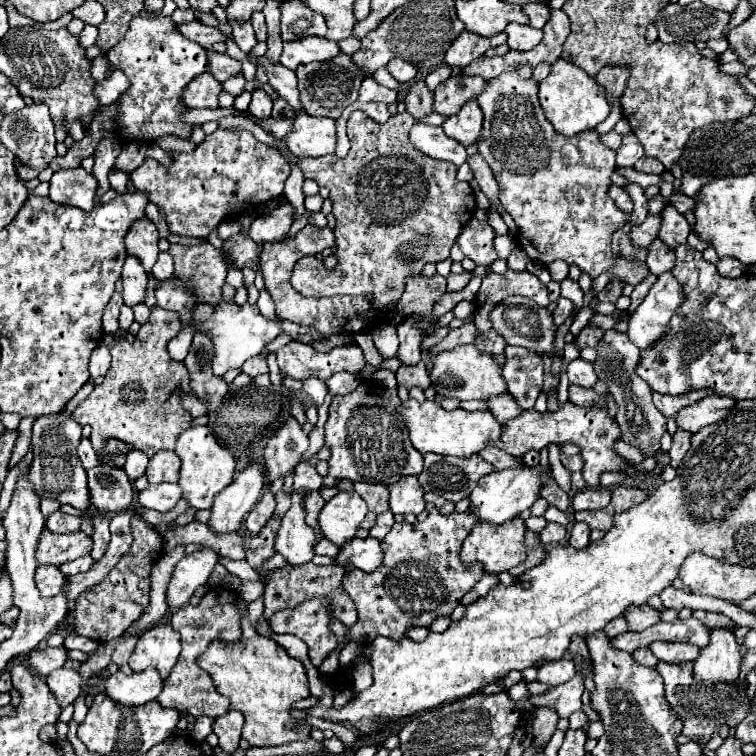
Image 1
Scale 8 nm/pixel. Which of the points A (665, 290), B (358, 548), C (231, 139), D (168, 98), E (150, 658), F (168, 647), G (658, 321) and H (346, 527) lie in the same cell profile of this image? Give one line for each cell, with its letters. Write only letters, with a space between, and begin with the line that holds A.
A G
B
C
D
E F
H

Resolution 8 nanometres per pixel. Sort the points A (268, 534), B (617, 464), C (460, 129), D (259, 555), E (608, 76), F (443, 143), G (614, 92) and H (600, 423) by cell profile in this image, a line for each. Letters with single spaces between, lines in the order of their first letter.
A D
B H
C
E G
F

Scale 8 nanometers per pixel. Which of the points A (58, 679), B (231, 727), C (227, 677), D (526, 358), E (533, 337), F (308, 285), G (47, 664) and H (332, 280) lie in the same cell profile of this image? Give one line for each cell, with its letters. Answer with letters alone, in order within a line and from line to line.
A
B
C
D
E
F H
G

